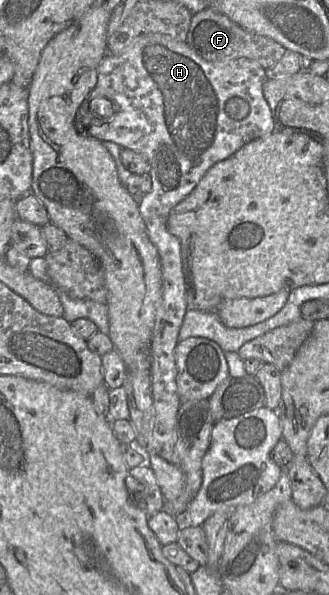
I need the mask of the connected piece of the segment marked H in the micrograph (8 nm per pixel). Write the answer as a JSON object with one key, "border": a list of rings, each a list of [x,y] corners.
{"border":[[[150,33],[137,38],[120,55],[108,53],[97,69],[97,83],[75,113],[75,129],[82,135],[100,141],[110,141],[145,155],[150,164],[152,189],[139,205],[147,235],[156,246],[162,271],[162,296],[157,309],[154,335],[151,343],[152,428],[147,447],[142,450],[146,463],[152,469],[166,504],[183,491],[185,474],[174,450],[176,415],[180,398],[176,384],[174,350],[178,333],[187,311],[187,290],[183,272],[182,251],[179,239],[168,231],[170,211],[186,198],[198,185],[206,172],[247,143],[267,136],[276,130],[276,123],[266,98],[263,85],[269,71],[256,61],[239,58],[213,63],[197,55],[186,42],[166,35]]]}

